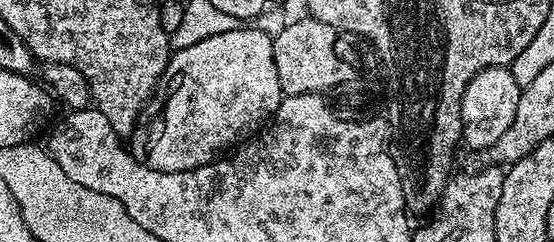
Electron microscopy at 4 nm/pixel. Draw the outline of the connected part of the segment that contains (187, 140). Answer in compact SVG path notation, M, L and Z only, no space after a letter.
M239 27L236 30L226 31L223 34L214 35L211 38L204 39L202 42L195 43L192 47L184 47L183 49L171 52L170 61L167 63L166 70L164 70L162 77L158 81L156 92L145 104L133 133L128 137L128 148L139 163L147 165L149 169L164 171L165 173L195 169L196 167L206 165L210 161L215 160L219 155L233 150L239 142L249 138L255 130L265 126L267 122L273 118L284 96L282 88L280 87L280 75L276 75L274 38L267 34L261 27L255 27L255 29L246 28L250 27Z

